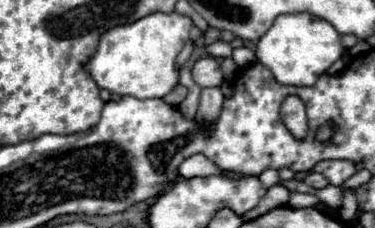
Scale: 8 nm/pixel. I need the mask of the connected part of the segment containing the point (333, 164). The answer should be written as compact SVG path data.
M335 159L335 161L319 161L313 171L321 173L329 185L341 187L345 179L349 179L355 173L355 163L351 161L343 161L343 159Z

